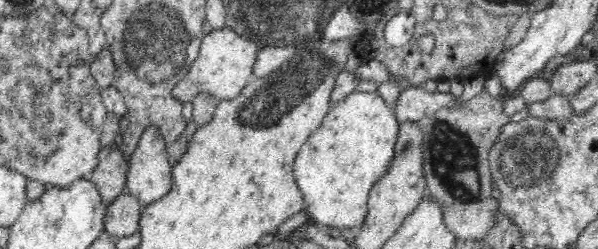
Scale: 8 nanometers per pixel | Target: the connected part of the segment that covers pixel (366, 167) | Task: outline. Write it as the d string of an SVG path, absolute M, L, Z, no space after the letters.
M356 90L330 107L329 112L322 118L321 126L299 149L292 168L295 184L301 191L304 204L307 204L306 212L310 221L324 229L361 226L368 207L370 186L386 169L393 154L397 133L398 120L395 113L391 107L387 106L385 100L379 97L377 91Z

